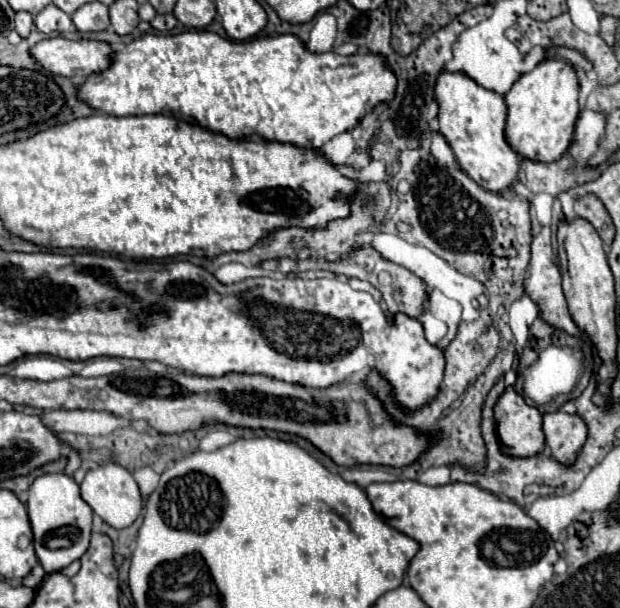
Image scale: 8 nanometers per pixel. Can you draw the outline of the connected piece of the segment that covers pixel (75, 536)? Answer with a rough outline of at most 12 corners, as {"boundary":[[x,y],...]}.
{"boundary":[[69,475],[29,487],[35,553],[47,573],[87,551],[93,511]]}

